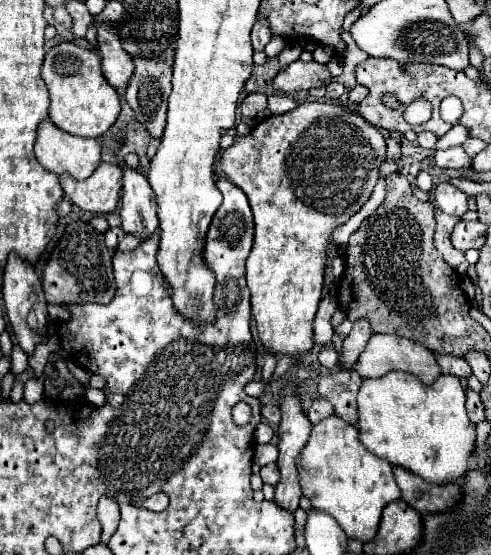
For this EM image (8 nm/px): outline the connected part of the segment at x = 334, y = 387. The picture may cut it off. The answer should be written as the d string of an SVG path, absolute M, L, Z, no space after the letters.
M338 369L332 375L326 375L318 383L318 393L334 405L336 415L346 419L348 423L358 421L358 389L362 385L362 377L356 375L354 369Z

